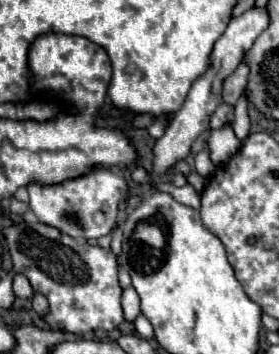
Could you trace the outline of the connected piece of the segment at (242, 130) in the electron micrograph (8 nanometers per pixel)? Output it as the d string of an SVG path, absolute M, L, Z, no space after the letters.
M241 95L241 97L239 97L239 101L235 103L235 125L233 125L235 135L237 135L239 139L245 139L245 137L249 135L249 127L251 127L251 123L249 123L247 107L249 107L247 97L245 97L245 95Z

